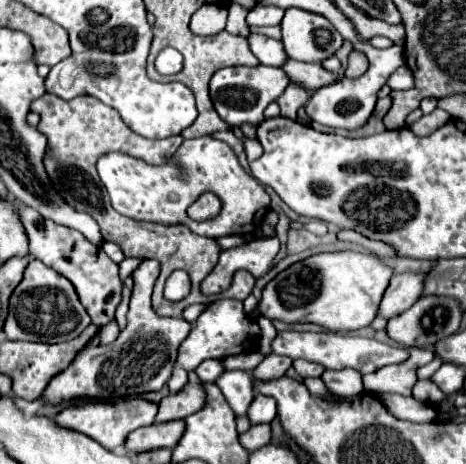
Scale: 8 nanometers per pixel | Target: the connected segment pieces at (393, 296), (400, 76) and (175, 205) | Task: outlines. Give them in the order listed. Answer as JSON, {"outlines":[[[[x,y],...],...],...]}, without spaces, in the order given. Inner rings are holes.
{"outlines":[[[[422,273],[394,275],[384,293],[378,315],[382,315],[384,319],[392,319],[392,317],[400,315],[402,311],[406,311],[408,307],[412,307],[420,299],[422,281],[424,281]]],[[[402,65],[396,73],[392,73],[392,77],[388,79],[388,85],[392,87],[392,89],[412,89],[412,83],[414,83],[414,79],[412,79],[412,71],[406,67],[406,65]]],[[[210,135],[184,141],[180,149],[158,167],[126,153],[106,153],[98,159],[96,167],[104,187],[108,189],[112,207],[120,215],[164,225],[186,223],[192,233],[202,237],[218,239],[224,235],[248,235],[262,225],[270,205],[268,193],[252,175],[246,175],[234,151],[224,141],[218,141]],[[204,191],[212,191],[222,199],[222,211],[210,221],[192,221],[186,215],[186,209]]]]}

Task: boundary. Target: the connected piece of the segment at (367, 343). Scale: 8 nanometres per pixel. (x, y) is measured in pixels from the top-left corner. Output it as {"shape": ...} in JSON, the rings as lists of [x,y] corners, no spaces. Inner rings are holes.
{"shape":[[[278,333],[272,341],[272,353],[276,355],[288,355],[290,359],[308,359],[314,363],[320,363],[326,369],[354,369],[362,375],[372,373],[384,365],[400,365],[408,359],[408,349],[392,347],[386,343],[380,343],[376,339],[368,337],[354,337],[354,335],[342,335],[342,333]]]}

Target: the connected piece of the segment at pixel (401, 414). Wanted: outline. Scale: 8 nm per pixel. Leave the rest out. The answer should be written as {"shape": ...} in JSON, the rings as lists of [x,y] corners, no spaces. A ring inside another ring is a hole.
{"shape":[[[378,395],[378,397],[386,403],[388,411],[398,419],[408,419],[412,423],[428,423],[436,419],[436,409],[432,405],[424,405],[416,399],[400,395]]]}

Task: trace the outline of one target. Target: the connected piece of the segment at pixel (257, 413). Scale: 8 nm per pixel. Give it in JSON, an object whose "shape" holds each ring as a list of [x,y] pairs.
{"shape":[[[256,395],[250,409],[248,409],[248,419],[250,425],[260,425],[260,423],[270,423],[276,417],[276,401],[266,397],[266,395]]]}

